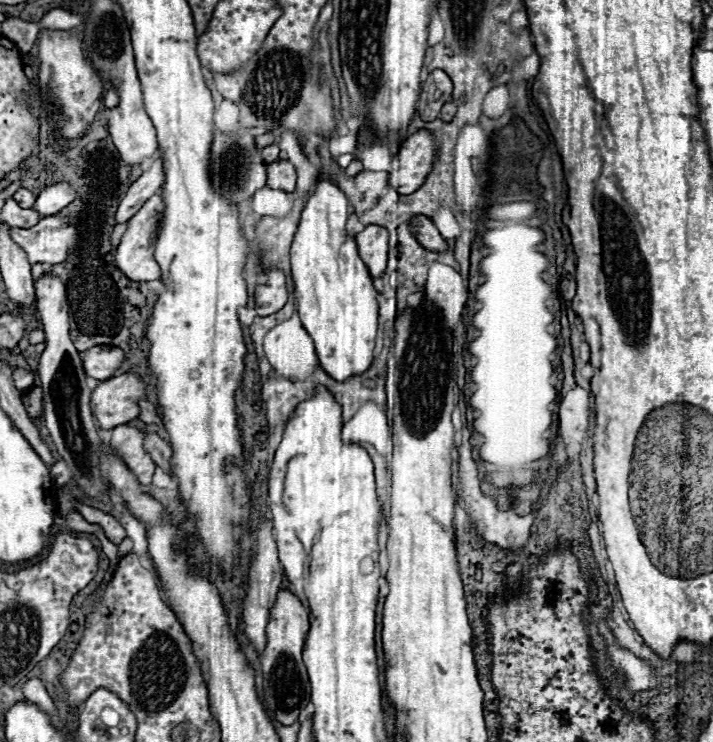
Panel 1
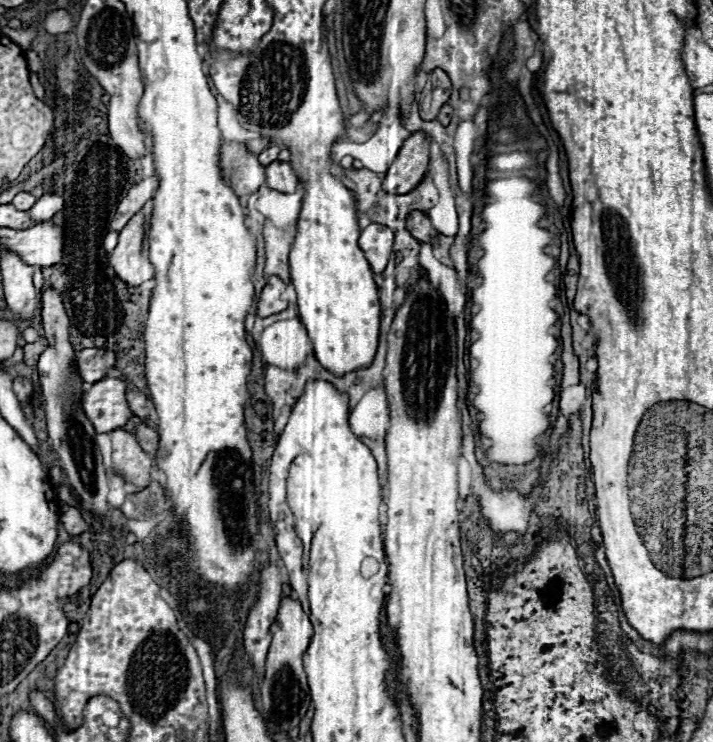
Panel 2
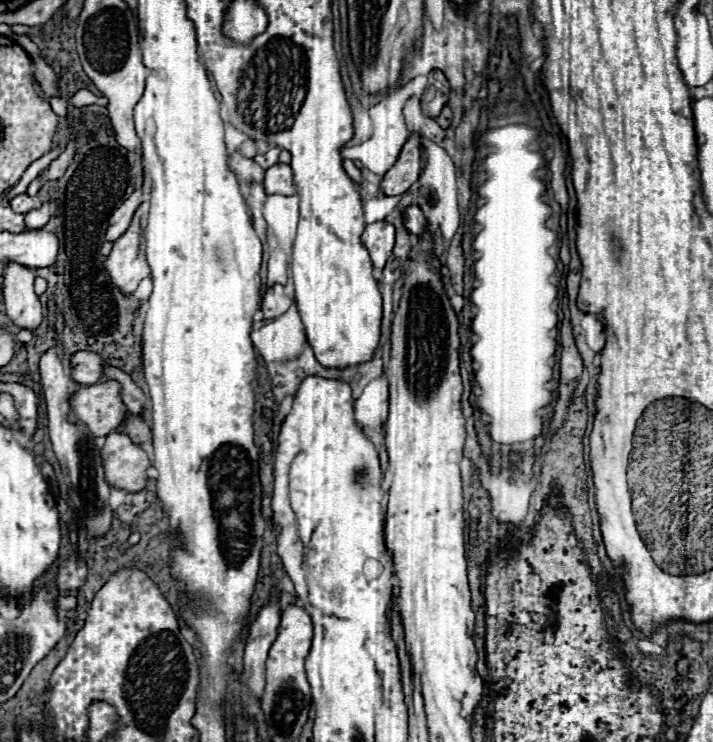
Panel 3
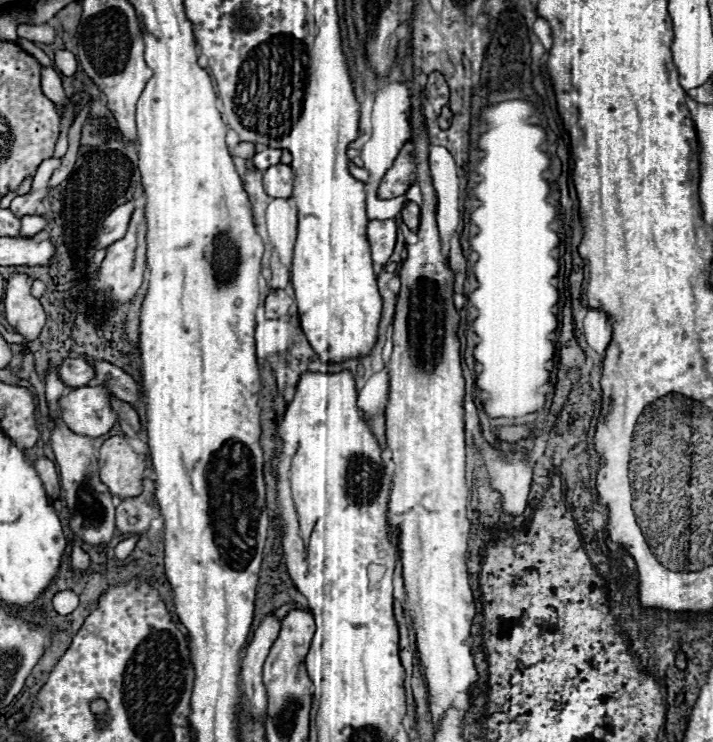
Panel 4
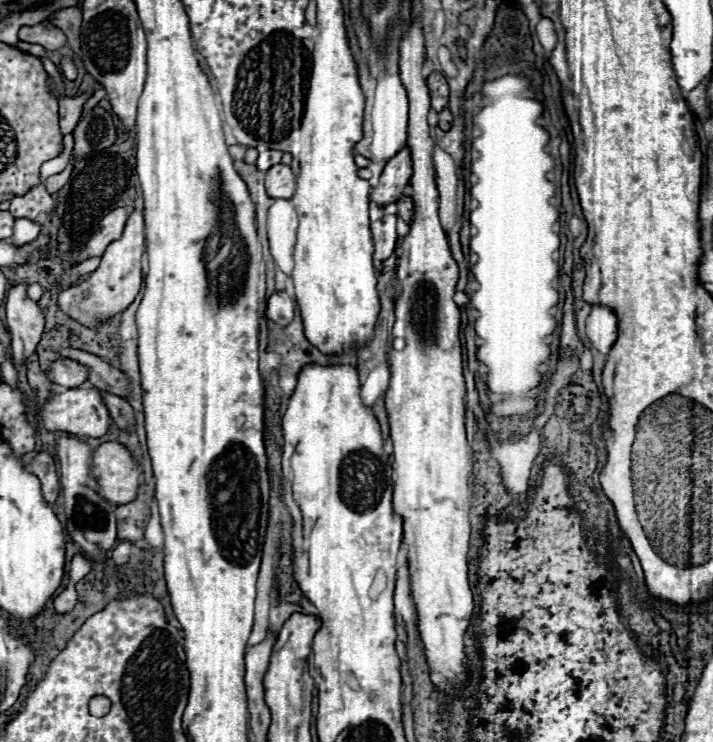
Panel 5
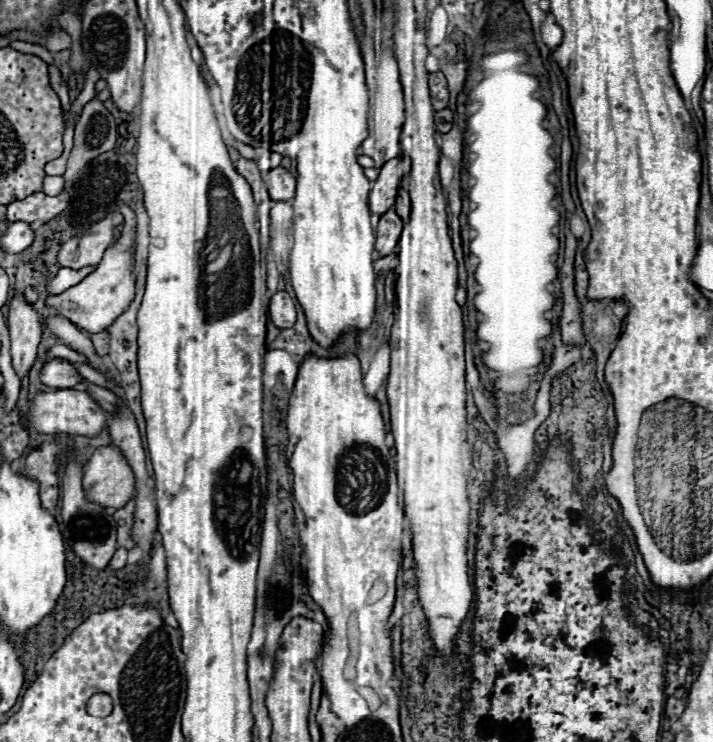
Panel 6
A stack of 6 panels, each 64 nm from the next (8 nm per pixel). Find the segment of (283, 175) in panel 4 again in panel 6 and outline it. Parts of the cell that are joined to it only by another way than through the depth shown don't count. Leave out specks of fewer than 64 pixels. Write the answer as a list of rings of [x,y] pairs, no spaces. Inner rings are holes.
[[[274,168],[264,176],[264,182],[268,186],[268,194],[272,200],[292,200],[296,192],[296,178],[284,170],[284,168]]]

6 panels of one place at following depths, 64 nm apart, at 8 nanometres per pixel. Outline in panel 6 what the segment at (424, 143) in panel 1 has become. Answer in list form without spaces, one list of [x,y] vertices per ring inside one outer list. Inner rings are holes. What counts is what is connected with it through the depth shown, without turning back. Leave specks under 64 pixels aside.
[[[392,158],[382,168],[370,190],[368,208],[372,214],[382,216],[388,208],[394,206],[402,178],[410,172],[410,162],[406,158]]]

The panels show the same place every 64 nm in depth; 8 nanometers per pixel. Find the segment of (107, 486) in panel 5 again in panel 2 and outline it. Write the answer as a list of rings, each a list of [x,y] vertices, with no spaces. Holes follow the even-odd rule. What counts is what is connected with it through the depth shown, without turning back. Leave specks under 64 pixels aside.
[[[118,428],[110,432],[112,440],[112,472],[120,478],[124,478],[126,484],[134,484],[138,488],[148,486],[150,482],[150,468],[152,468],[152,458],[146,454],[136,438]]]

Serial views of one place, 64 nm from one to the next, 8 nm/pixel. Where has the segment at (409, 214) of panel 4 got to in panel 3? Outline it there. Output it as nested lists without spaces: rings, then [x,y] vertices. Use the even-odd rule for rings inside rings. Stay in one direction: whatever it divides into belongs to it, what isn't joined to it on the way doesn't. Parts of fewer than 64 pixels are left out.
[[[408,206],[404,210],[404,226],[412,232],[412,234],[422,234],[426,228],[426,218],[424,212],[420,210],[420,206]]]

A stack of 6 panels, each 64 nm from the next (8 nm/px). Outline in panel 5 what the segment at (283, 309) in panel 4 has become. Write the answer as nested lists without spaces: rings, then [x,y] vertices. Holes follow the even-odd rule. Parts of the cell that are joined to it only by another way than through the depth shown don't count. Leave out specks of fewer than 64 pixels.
[[[274,292],[268,298],[266,318],[274,320],[276,324],[288,326],[294,320],[294,302],[292,302],[292,298],[286,292]]]

